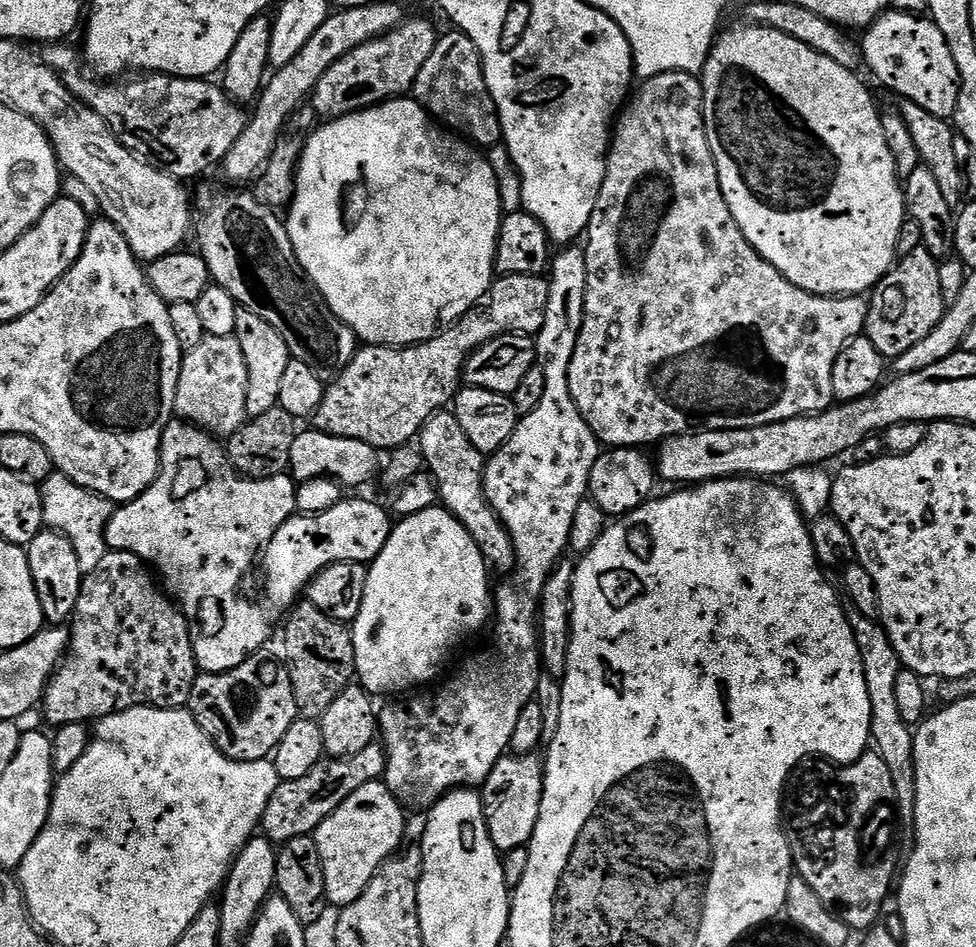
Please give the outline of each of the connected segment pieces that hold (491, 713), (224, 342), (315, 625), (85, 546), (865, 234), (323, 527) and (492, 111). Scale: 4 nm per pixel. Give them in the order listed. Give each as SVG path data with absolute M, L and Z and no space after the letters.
M564 246L559 249L552 257L550 265L550 275L547 277L548 289L550 290L550 298L546 306L546 322L542 322L542 330L535 333L536 354L538 357L538 366L542 370L542 374L546 374L546 394L542 394L542 402L538 402L538 406L525 416L520 416L514 434L510 434L510 438L497 450L487 457L484 467L484 493L488 500L492 503L500 521L508 527L508 533L512 535L512 549L516 552L514 561L514 573L516 572L516 580L512 580L509 584L504 584L494 592L494 624L496 620L496 649L493 650L492 656L488 656L485 660L476 660L469 668L461 670L457 676L449 678L445 684L437 683L433 692L424 692L421 696L412 696L416 694L408 694L403 698L396 698L393 704L388 704L379 709L378 712L378 732L382 737L382 743L388 750L388 765L383 774L383 781L387 784L388 789L395 794L396 799L404 805L405 809L424 808L431 809L440 797L445 796L447 792L453 790L472 790L477 786L482 786L486 782L486 778L494 770L497 762L503 758L509 751L512 735L514 734L514 726L518 723L518 714L522 714L522 710L527 704L533 703L536 695L536 683L542 673L542 655L541 649L538 647L538 597L542 589L546 586L546 578L555 570L556 565L561 563L563 552L568 548L568 539L570 538L570 526L574 522L574 510L578 510L578 506L588 496L588 483L590 482L590 470L594 470L594 462L599 458L602 445L596 439L596 435L590 430L590 426L586 422L586 418L582 418L582 414L578 410L578 406L574 402L574 398L570 394L570 382L568 375L570 374L570 358L574 358L574 346L578 346L578 334L582 330L582 322L584 321L584 311L586 310L586 258L584 257L584 249L580 246Z
M205 336L198 346L187 349L178 374L176 416L196 425L209 436L227 438L235 434L249 419L246 410L248 370L246 354L235 336Z
M307 602L297 603L291 612L288 633L284 636L283 659L288 666L299 715L319 718L356 676L352 629L347 623L330 618L318 610L318 606Z
M53 470L40 484L45 525L53 532L61 532L70 538L78 554L78 566L85 574L95 570L98 562L109 552L106 532L114 511L113 501L92 492L89 488L78 486L65 472Z
M747 23L740 24L737 28L725 27L717 35L702 73L706 134L710 138L710 150L718 166L718 178L726 202L730 206L730 214L734 214L742 234L756 247L758 254L766 258L766 262L773 264L784 277L799 288L819 296L837 298L867 293L879 284L881 278L896 263L898 238L902 234L902 226L906 219L902 177L896 170L894 154L888 145L886 134L882 134L881 109L876 109L867 86L856 77L857 73L853 69L838 66L838 62L798 42L798 38L790 34L767 28L763 24Z
M341 499L330 510L297 514L290 517L274 534L274 538L262 556L262 568L268 571L268 596L278 607L287 609L297 603L296 595L303 593L313 578L329 564L368 564L376 559L376 555L386 546L394 527L393 517L389 509L372 500Z
M451 31L437 39L434 54L430 54L426 66L422 66L422 71L412 84L411 99L419 102L428 111L428 115L441 125L455 130L473 145L491 150L495 144L501 143L504 131L500 112L486 86L480 48L474 46L465 32Z

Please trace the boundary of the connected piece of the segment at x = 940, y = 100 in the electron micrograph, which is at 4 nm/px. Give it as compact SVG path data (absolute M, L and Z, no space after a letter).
M889 10L878 17L863 36L863 63L866 68L868 64L882 87L922 106L922 110L930 110L930 114L938 118L951 121L954 110L958 110L960 75L958 66L954 66L954 54L950 54L950 46L946 38L942 38L942 30L938 30L931 18Z

